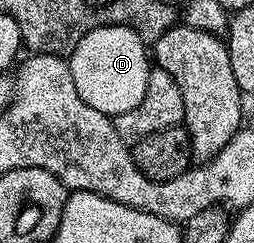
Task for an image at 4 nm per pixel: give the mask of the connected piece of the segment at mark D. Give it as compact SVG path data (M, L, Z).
M121 24L96 27L78 42L68 57L74 88L88 106L110 117L134 110L146 94L152 69L147 45L138 34Z

